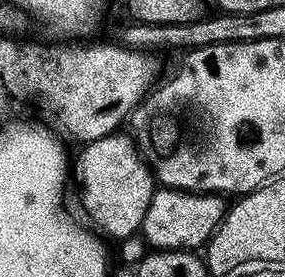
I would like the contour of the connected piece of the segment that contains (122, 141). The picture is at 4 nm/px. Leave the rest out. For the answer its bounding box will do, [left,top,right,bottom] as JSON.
[73,132,157,240]

